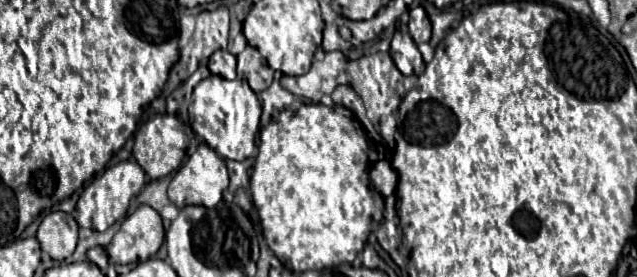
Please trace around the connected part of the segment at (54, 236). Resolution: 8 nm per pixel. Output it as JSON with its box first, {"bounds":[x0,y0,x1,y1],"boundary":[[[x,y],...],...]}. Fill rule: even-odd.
{"bounds":[37,212,77,260],"boundary":[[[51,212],[43,218],[37,230],[41,250],[53,260],[65,260],[77,246],[77,222],[71,214]]]}

